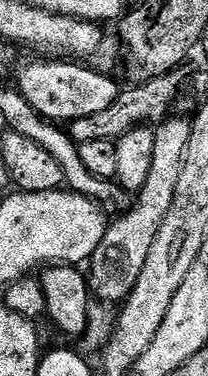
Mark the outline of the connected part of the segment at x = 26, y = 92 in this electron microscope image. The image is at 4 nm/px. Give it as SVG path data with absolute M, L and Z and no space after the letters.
M62 59L46 60L50 61L38 61L35 65L24 66L22 70L19 68L16 81L16 88L22 92L24 99L28 99L28 103L32 103L41 117L55 123L69 123L84 119L84 115L97 115L99 111L112 107L120 85L106 77L110 75L82 63L65 65Z

